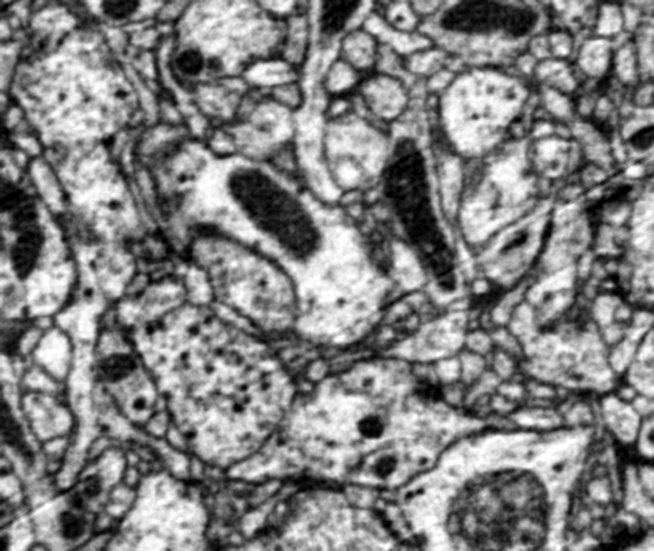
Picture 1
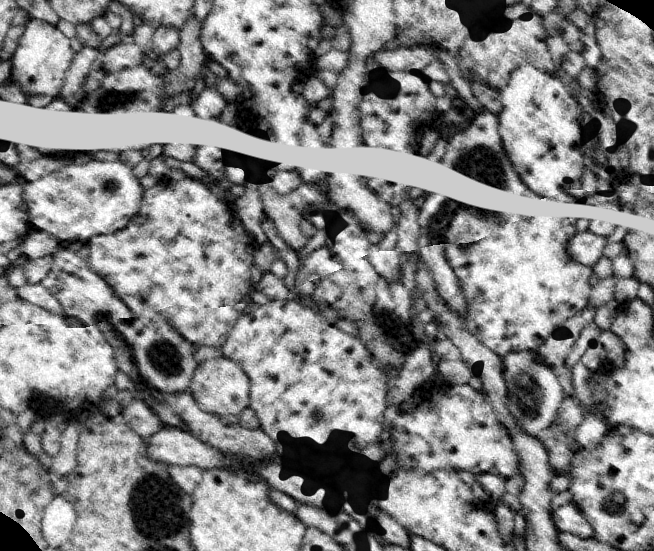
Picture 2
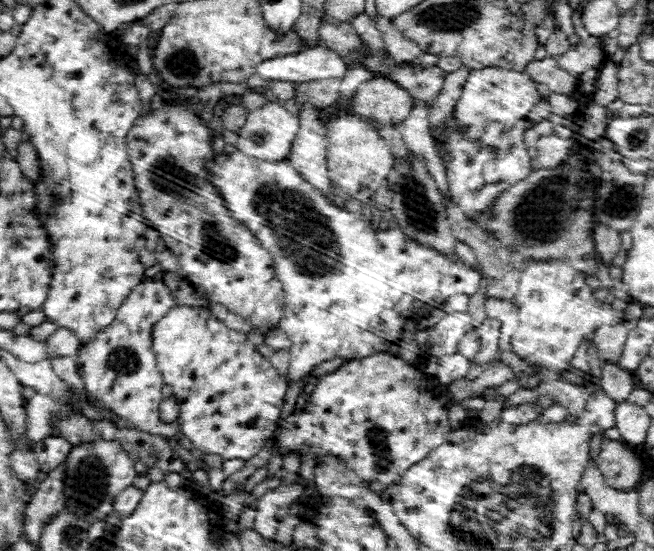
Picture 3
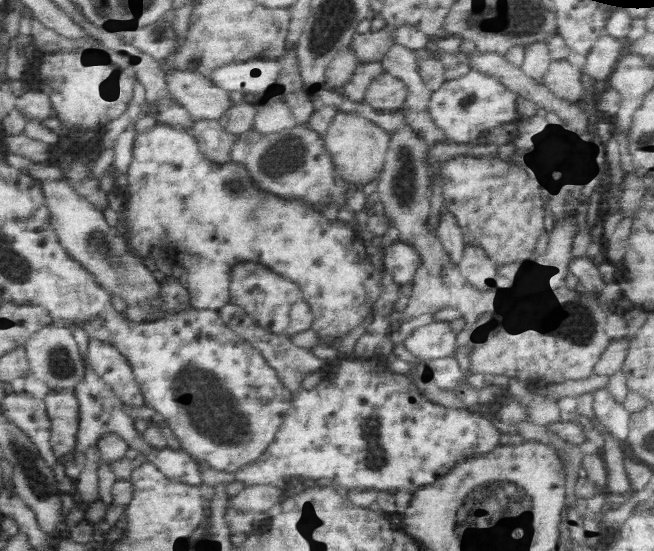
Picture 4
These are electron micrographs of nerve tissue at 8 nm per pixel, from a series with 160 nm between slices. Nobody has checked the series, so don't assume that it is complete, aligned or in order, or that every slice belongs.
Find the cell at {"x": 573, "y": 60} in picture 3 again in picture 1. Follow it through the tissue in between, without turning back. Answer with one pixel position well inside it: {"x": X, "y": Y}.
{"x": 594, "y": 59}

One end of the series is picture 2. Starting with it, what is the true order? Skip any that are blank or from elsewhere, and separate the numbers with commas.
2, 4, 1, 3

